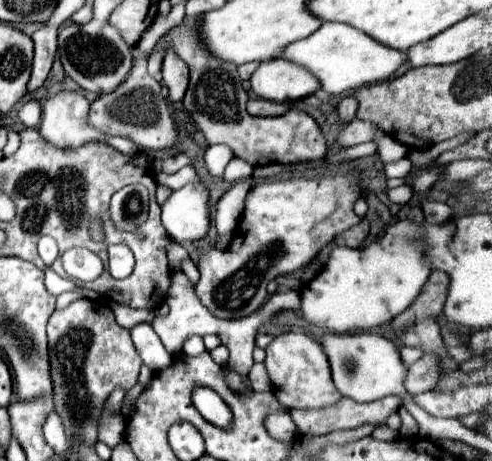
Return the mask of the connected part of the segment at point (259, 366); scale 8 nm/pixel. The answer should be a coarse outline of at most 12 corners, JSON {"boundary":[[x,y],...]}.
{"boundary":[[254,363],[249,374],[255,391],[271,389],[264,363]]}

